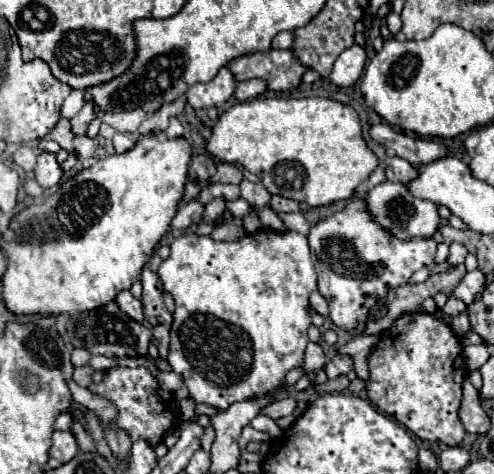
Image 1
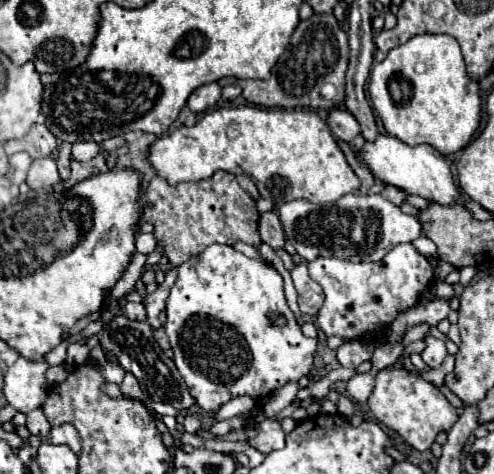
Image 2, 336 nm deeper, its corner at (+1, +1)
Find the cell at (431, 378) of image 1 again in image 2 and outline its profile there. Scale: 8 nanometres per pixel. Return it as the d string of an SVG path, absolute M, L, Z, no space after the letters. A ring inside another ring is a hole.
M382 369L376 375L376 387L368 399L368 407L382 425L396 431L416 451L430 449L436 435L440 431L448 431L458 421L456 409L448 403L440 389L410 375L406 369Z

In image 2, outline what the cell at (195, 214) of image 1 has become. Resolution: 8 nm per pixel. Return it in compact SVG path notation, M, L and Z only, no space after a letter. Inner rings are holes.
M138 233L134 245L136 245L136 251L138 253L148 255L148 253L152 253L156 249L156 239L154 239L152 233Z

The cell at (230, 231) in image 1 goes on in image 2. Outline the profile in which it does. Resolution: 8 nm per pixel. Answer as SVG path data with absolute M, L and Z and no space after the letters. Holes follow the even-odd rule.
M172 268L165 275L165 280L154 293L148 293L144 299L146 313L148 313L148 323L158 329L166 323L166 299L168 299L170 289L177 279L177 268Z

